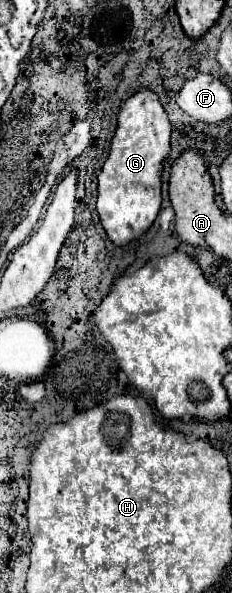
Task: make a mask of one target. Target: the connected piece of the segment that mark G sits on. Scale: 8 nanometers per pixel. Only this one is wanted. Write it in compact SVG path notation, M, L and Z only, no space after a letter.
M139 87L129 99L121 103L119 117L117 117L117 129L109 145L109 157L103 163L103 169L99 171L99 195L97 195L97 213L101 219L103 229L107 231L109 239L115 245L125 245L131 239L143 235L151 223L155 221L159 209L161 209L161 169L163 159L169 155L169 137L171 137L171 123L169 117L159 101L159 95L147 87Z

